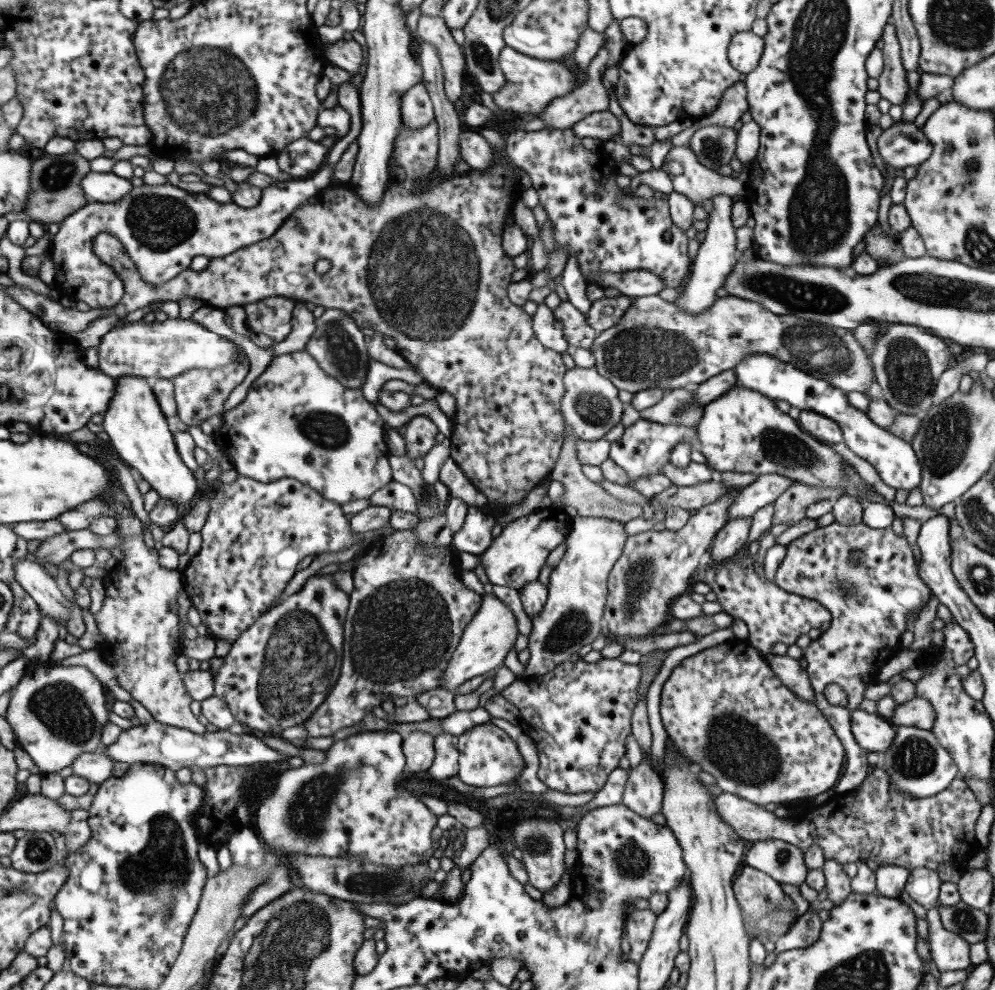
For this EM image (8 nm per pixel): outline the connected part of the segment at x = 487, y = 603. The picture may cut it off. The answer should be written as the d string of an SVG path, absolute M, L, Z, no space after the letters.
M493 593L484 594L478 613L466 626L452 659L448 661L448 669L442 674L442 689L455 693L466 681L500 668L510 649L515 647L518 634L516 616L510 607Z

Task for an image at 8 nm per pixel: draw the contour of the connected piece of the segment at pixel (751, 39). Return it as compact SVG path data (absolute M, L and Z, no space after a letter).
M750 31L738 32L730 41L728 58L730 64L741 72L748 74L756 68L764 50L764 39Z

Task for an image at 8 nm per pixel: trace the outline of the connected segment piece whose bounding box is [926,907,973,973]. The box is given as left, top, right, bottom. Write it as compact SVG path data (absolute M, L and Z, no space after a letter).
M938 908L927 910L926 920L929 923L929 947L939 972L973 967L969 955L971 944L942 926Z

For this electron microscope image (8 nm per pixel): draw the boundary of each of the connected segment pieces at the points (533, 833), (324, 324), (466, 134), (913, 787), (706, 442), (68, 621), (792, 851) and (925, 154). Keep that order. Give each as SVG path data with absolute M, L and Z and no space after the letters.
M544 817L521 821L512 830L515 847L522 850L521 862L526 867L529 882L542 894L546 894L547 890L556 886L565 873L563 833L560 821Z
M326 309L315 319L316 330L306 343L308 351L318 366L328 375L341 382L346 388L362 388L367 374L367 362L370 356L366 348L364 335L356 321L340 309Z
M464 131L458 138L460 157L474 170L488 170L494 160L494 149L479 132Z
M895 726L893 743L884 752L882 768L887 773L893 785L914 798L926 798L934 796L946 790L956 776L959 776L958 768L943 746L931 730L922 730L915 726Z
M741 383L705 406L696 431L700 452L717 475L720 472L779 474L809 486L843 486L844 494L856 496L864 505L869 502L858 496L854 482L846 475L844 466L849 462L842 453L806 433L797 420L781 412L770 398Z
M24 559L15 562L16 580L38 603L42 615L50 615L56 623L66 625L68 633L77 639L86 635L82 609L66 599L56 579L48 575L40 564Z
M772 838L754 841L754 845L746 852L744 864L765 872L780 884L792 884L792 886L799 886L805 882L809 870L805 865L804 850L789 842Z
M900 121L883 130L877 149L882 160L894 169L923 164L932 155L932 144L914 121Z

